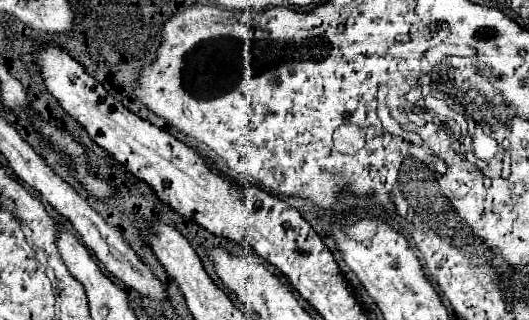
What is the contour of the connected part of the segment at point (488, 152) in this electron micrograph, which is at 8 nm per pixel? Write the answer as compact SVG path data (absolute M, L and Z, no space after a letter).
M486 136L485 139L473 139L473 152L478 159L484 161L491 159L499 149L498 143L490 136Z

